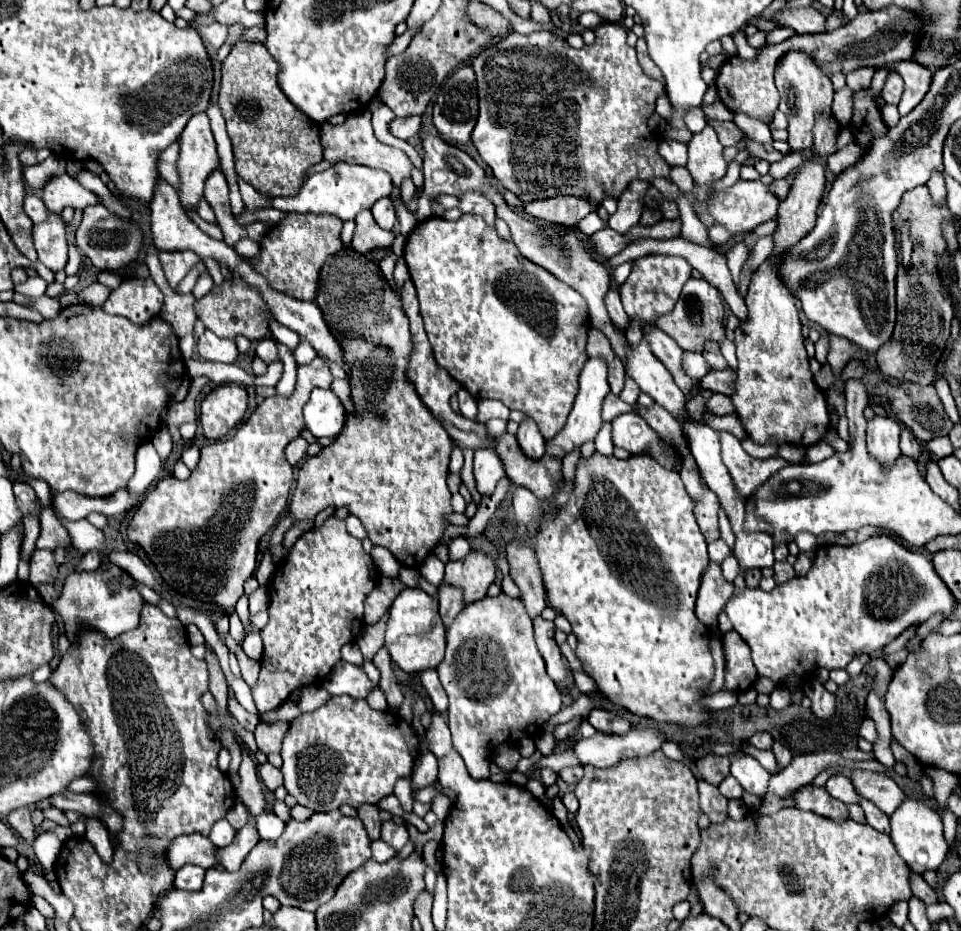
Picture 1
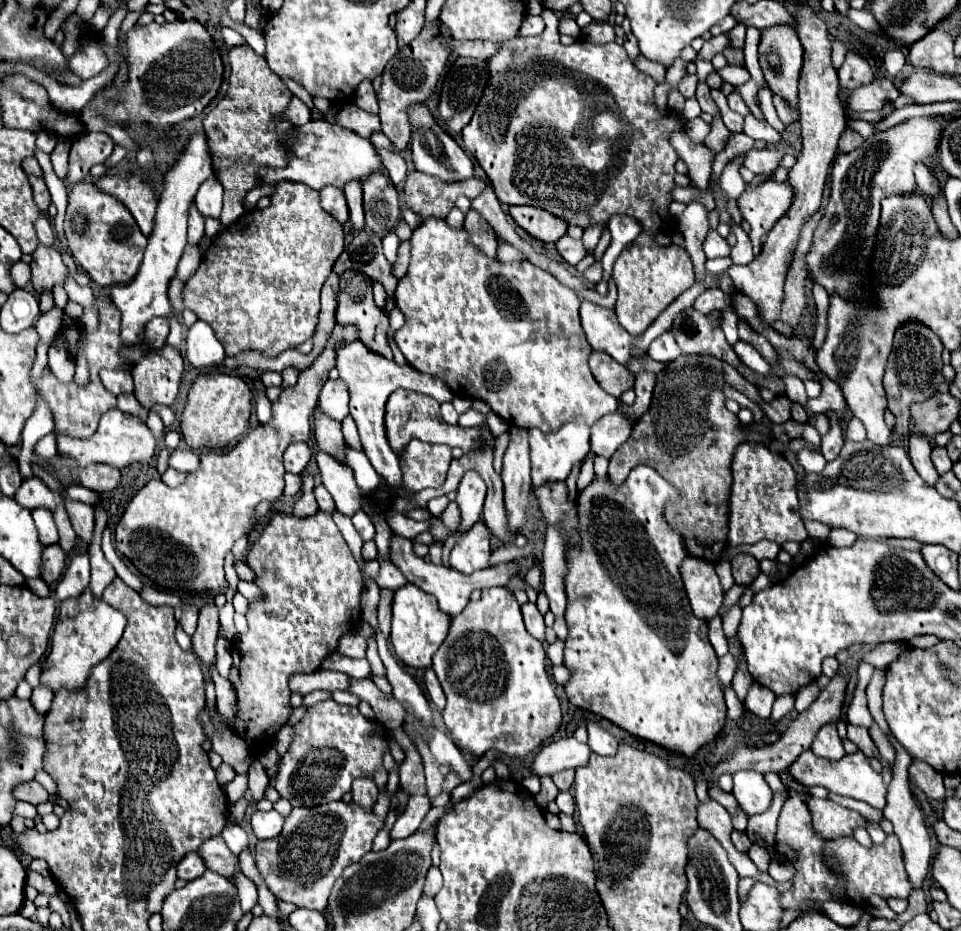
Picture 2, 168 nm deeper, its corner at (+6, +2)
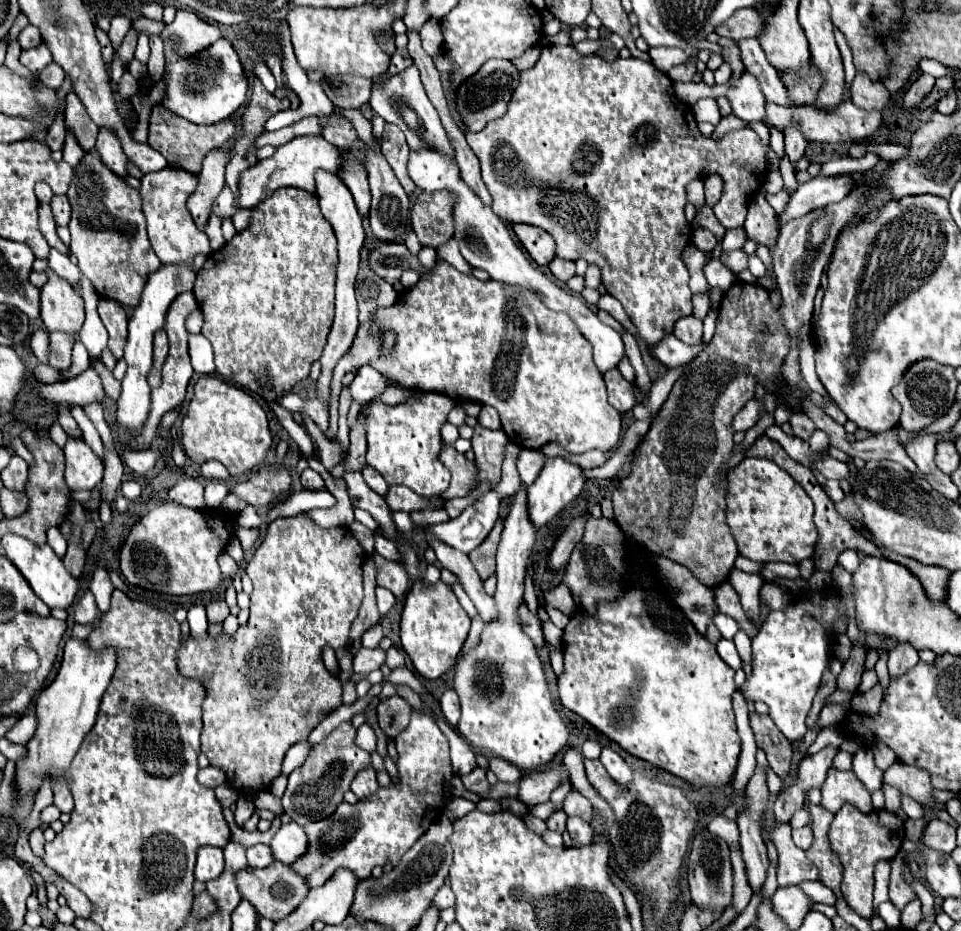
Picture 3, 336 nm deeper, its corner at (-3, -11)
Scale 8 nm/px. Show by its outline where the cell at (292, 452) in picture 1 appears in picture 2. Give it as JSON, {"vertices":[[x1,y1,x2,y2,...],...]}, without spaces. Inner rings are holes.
{"vertices":[[292,442,284,452,284,466,292,474,300,474,310,462,310,458,312,458,312,452,306,442]]}

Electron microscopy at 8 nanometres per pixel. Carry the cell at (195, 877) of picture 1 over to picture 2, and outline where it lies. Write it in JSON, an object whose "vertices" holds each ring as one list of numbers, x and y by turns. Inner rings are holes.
{"vertices":[[190,852,190,854,186,854,186,856,178,862,178,866,176,866,176,876,178,876,178,880,190,882,190,880,196,880,198,876,202,876,204,870,206,870,206,866,204,866,204,862,198,858,198,854,196,854,196,852]]}

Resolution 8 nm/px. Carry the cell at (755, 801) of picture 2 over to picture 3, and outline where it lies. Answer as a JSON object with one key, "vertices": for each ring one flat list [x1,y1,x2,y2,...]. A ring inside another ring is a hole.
{"vertices":[[785,823,773,825,769,829,769,839,779,851,779,867,777,867,779,887,799,885,803,881,819,881,817,867,807,859,805,851,795,847,789,825]]}

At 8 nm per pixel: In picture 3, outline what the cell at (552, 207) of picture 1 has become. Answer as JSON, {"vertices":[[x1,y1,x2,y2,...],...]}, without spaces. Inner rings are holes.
{"vertices":[[523,223,513,225,513,231,539,267,547,267,553,261,555,257,553,255,553,237,547,231,541,231,539,227,523,225]]}

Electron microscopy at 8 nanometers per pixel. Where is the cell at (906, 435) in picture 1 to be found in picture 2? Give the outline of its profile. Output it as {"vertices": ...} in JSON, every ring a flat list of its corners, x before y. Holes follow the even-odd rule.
{"vertices":[[904,322,894,336,892,352,888,356,886,364,886,376,884,376,884,388,886,388,886,398,888,398,888,410,896,416,896,426,894,426,894,438,896,440,906,440,910,436,910,404,912,402,922,402,924,398,930,398,936,392,936,384,942,382,942,354,944,344,942,340,928,330,926,324,922,322]]}

